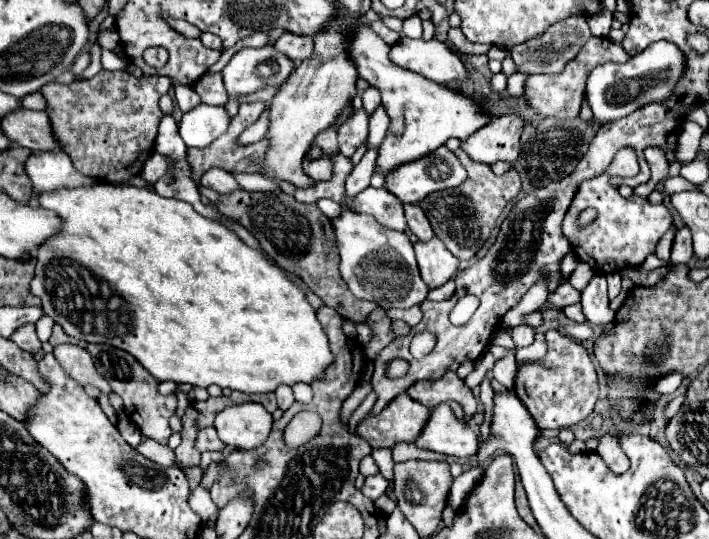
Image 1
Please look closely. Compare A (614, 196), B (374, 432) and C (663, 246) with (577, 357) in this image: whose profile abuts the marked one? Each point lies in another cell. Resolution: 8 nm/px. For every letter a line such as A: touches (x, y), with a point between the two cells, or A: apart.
A: apart
B: apart
C: apart

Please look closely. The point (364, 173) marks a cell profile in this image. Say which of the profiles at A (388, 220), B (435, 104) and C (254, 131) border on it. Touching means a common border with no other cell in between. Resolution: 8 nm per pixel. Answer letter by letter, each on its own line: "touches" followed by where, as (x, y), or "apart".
A: touches (358, 193)
B: touches (376, 159)
C: apart

